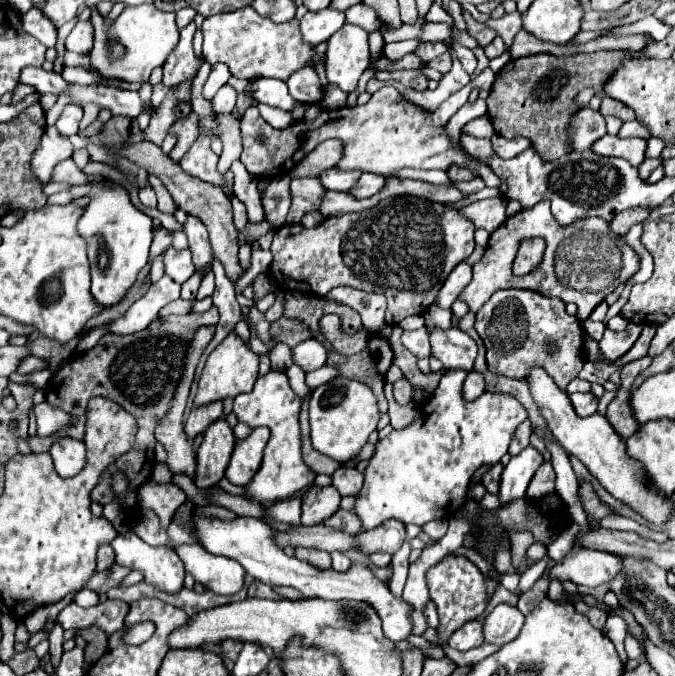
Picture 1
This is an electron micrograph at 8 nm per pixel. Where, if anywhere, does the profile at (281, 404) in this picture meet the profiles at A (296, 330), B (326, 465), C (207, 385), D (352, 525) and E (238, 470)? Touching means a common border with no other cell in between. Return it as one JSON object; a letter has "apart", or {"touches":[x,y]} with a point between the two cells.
{"A":"apart","B":{"touches":[301,442]},"C":{"touches":[248,391]},"D":"apart","E":{"touches":[263,451]}}

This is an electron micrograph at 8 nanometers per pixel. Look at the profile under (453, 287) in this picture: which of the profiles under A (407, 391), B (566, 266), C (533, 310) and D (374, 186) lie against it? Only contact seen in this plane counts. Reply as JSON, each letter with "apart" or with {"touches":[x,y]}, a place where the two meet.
{"A":"apart","B":{"touches":[468,283]},"C":"apart","D":"apart"}

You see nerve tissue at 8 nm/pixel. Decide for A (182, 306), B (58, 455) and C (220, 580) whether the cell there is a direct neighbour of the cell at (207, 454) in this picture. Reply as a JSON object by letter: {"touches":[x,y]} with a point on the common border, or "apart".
{"A":"apart","B":"apart","C":"apart"}

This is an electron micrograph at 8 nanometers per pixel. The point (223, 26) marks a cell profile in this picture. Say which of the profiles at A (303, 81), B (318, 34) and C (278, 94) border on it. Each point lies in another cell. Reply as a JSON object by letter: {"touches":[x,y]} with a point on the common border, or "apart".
{"A":{"touches":[297,70]},"B":{"touches":[302,35]},"C":{"touches":[271,77]}}

